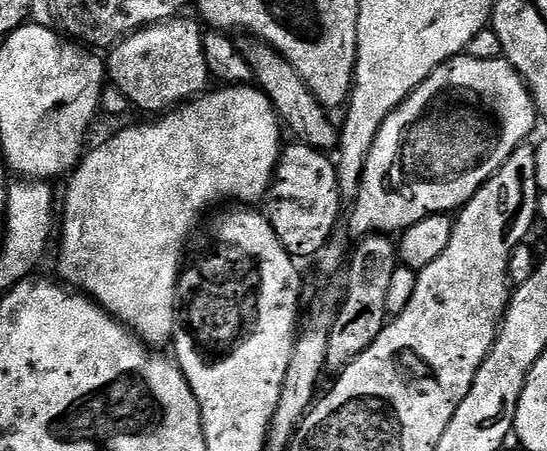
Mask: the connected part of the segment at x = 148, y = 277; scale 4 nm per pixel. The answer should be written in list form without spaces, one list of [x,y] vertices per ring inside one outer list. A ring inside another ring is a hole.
[[[223,85],[218,89],[220,91],[208,90],[199,98],[152,118],[155,119],[152,123],[139,123],[136,127],[127,127],[124,131],[117,132],[100,147],[95,147],[92,151],[90,148],[69,175],[71,184],[67,187],[67,204],[63,207],[63,240],[59,243],[58,278],[66,286],[94,299],[104,311],[108,311],[124,327],[134,331],[152,349],[163,349],[167,342],[172,342],[171,334],[175,331],[175,295],[177,296],[181,272],[185,267],[183,250],[186,249],[187,238],[194,233],[203,210],[214,203],[223,203],[226,199],[232,199],[235,202],[232,204],[235,205],[255,205],[258,199],[260,202],[271,187],[271,180],[275,178],[275,167],[279,163],[281,120],[275,114],[275,106],[267,98],[267,94],[255,85]]]

